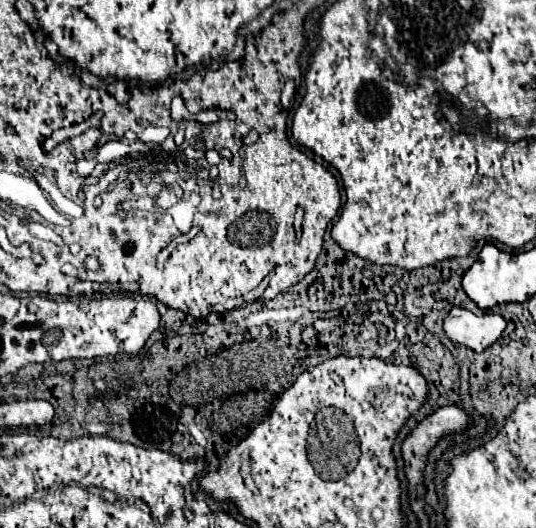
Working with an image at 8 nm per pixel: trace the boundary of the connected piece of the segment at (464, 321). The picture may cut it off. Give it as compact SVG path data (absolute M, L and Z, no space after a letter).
M452 308L444 320L446 336L460 346L482 352L492 346L504 332L506 320L500 314L476 316L466 308Z

